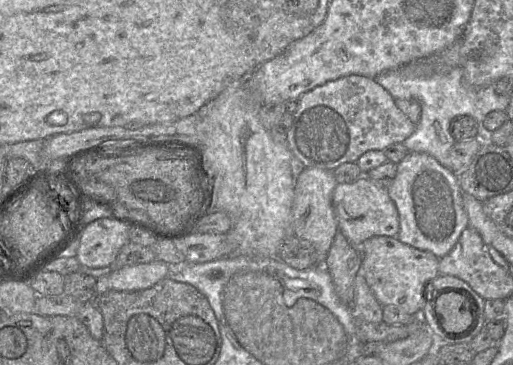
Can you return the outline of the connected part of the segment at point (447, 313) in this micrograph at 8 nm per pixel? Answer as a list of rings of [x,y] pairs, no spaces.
[[[443,293],[437,299],[438,321],[450,338],[467,336],[474,329],[476,322],[474,320],[470,326],[470,312],[470,300],[458,293]]]

